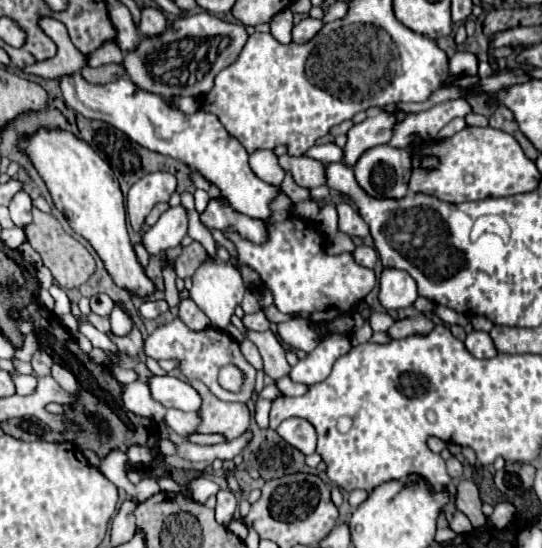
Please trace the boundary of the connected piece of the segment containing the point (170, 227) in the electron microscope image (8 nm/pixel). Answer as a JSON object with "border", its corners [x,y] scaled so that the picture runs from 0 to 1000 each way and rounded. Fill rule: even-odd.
{"border":[[[323,376],[301,387],[282,412],[260,423],[260,445],[275,467],[293,467],[312,453],[330,449],[338,431],[345,431],[345,387],[338,376]]]}

